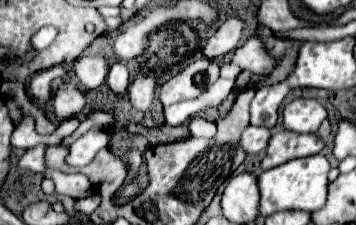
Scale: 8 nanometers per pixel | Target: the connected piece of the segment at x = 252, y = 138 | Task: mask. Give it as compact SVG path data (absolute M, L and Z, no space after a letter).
M247 126L243 136L241 136L241 146L245 148L247 154L259 154L267 148L271 138L269 128L259 128L259 126Z

